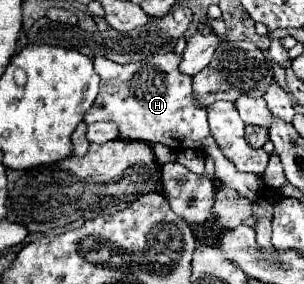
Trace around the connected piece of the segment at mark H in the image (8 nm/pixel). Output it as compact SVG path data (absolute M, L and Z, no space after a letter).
M172 53L166 55L158 55L146 63L130 63L130 65L120 65L116 61L110 61L106 57L96 57L94 59L94 69L100 75L100 93L94 101L94 105L86 111L84 121L96 123L96 121L114 121L122 133L122 139L134 139L134 141L144 141L144 143L164 143L168 147L172 147L174 151L182 151L182 149L194 149L200 151L202 155L208 155L214 159L216 163L216 177L220 181L226 181L228 185L232 185L238 193L242 193L244 197L248 197L250 201L258 201L260 195L264 193L264 181L262 177L250 177L250 173L238 173L234 169L234 165L230 165L230 161L226 161L226 157L222 155L220 147L216 145L214 137L210 135L208 129L208 117L206 117L206 107L200 107L194 101L194 91L192 91L192 77L180 73L178 65L180 65L182 57Z

